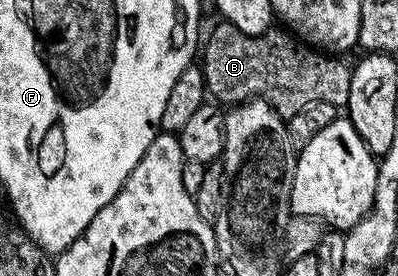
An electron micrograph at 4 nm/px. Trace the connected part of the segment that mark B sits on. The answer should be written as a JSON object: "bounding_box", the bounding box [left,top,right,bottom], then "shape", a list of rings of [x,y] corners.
{"bounding_box":[200,21,348,117],"shape":[[[218,21],[210,36],[207,39],[205,36],[200,51],[207,92],[222,105],[245,103],[251,97],[263,99],[283,117],[300,113],[304,105],[316,101],[328,101],[339,109],[345,108],[348,67],[338,60],[341,58],[299,41],[289,30],[281,30],[245,35],[236,25]]]}

